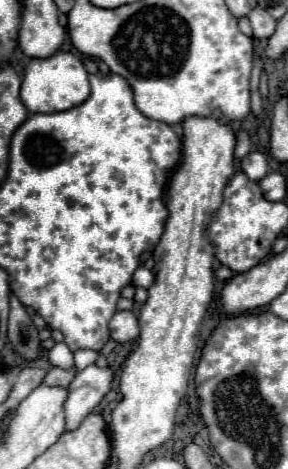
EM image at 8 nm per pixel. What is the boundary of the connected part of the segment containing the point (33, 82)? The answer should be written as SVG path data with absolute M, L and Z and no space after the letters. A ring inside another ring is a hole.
M58 51L48 59L32 59L26 67L20 97L30 113L56 113L72 109L90 95L90 83L88 83L88 71L80 57L74 53Z

